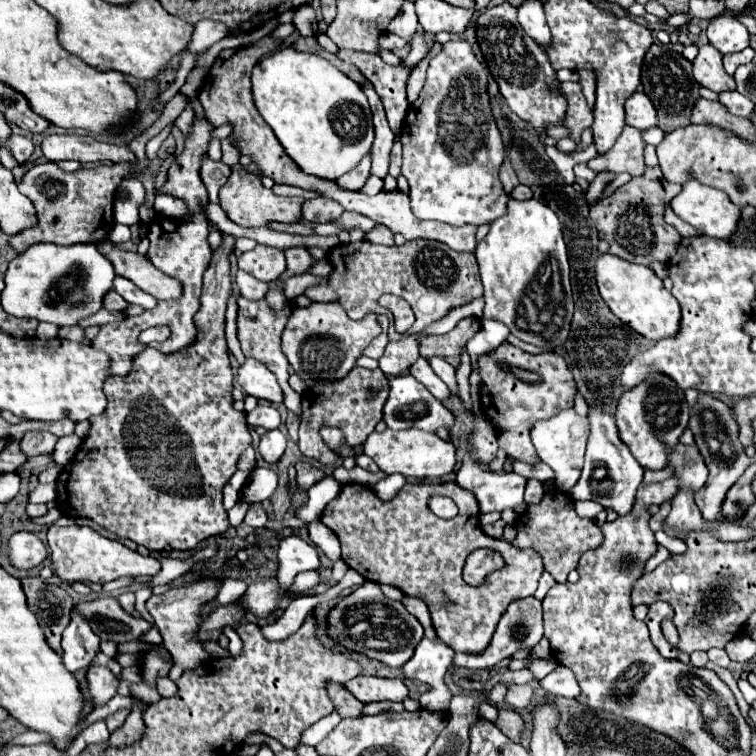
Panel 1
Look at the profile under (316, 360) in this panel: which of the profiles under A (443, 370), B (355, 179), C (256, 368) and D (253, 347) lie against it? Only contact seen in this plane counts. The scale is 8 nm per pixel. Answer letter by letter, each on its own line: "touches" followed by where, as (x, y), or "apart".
A: apart
B: apart
C: apart
D: touches (280, 338)

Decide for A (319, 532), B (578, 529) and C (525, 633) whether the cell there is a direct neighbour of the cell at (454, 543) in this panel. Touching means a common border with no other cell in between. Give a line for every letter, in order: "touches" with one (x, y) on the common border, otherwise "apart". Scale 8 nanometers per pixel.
A: touches (333, 533)
B: touches (531, 549)
C: touches (495, 628)

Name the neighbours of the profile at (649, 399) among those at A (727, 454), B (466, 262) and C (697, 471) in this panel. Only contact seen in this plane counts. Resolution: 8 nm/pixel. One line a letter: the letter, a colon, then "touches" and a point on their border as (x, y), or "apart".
A: touches (689, 418)
B: apart
C: touches (668, 452)

